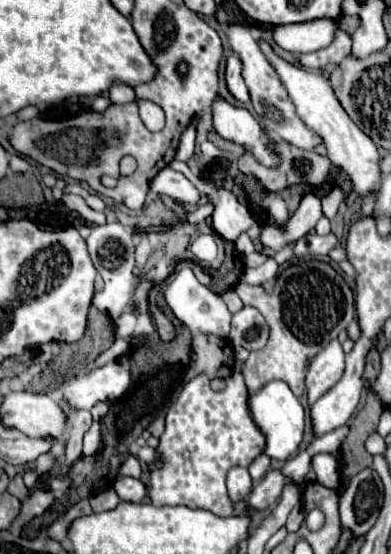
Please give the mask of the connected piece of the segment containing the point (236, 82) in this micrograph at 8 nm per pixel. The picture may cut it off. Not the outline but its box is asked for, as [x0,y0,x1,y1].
[225,55,249,103]

